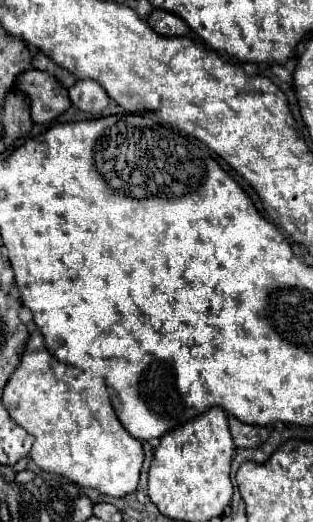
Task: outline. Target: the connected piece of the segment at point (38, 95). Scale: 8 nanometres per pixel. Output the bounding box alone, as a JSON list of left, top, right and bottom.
[16,71,70,123]

